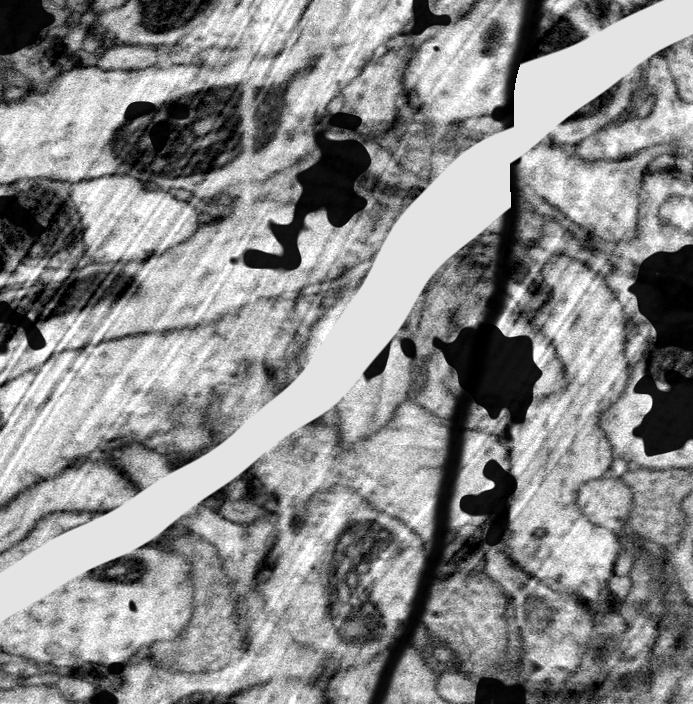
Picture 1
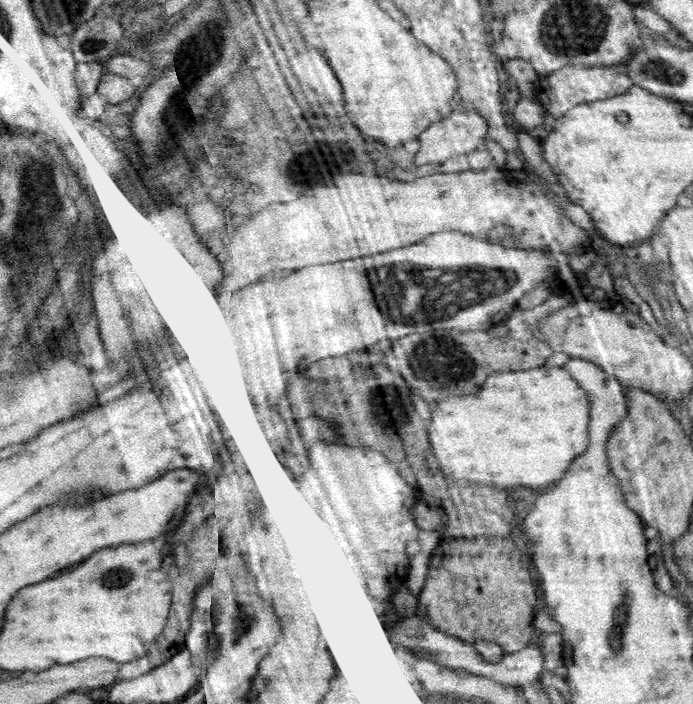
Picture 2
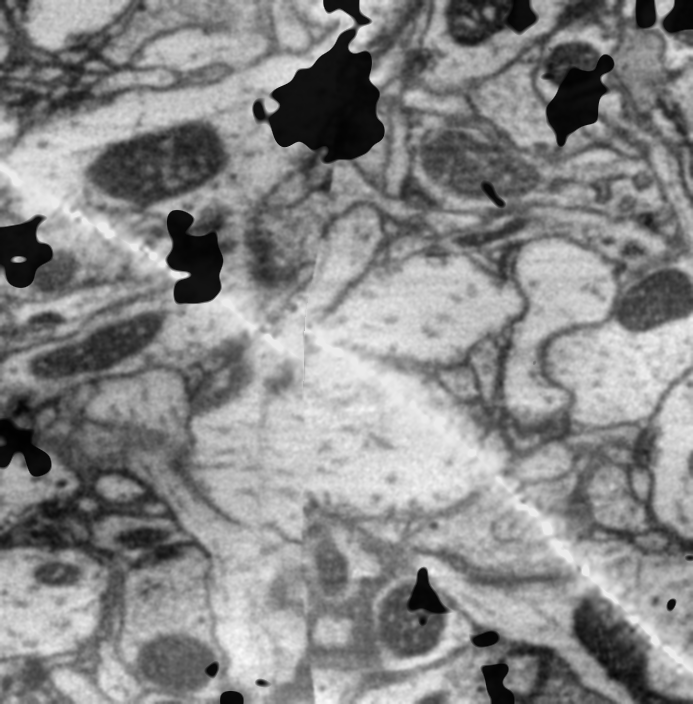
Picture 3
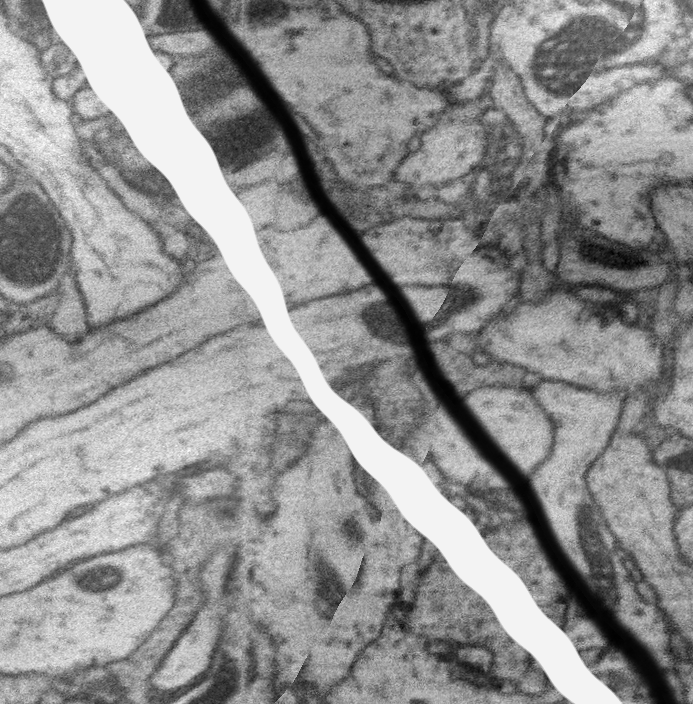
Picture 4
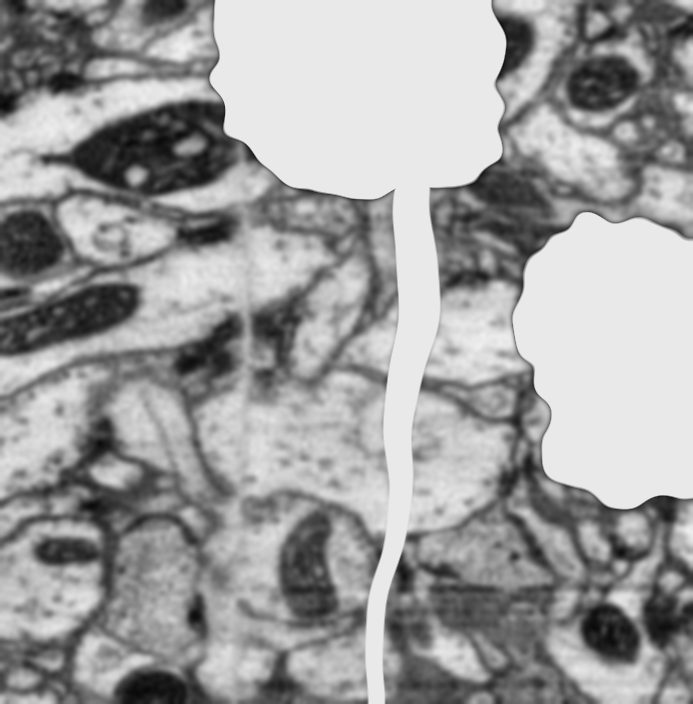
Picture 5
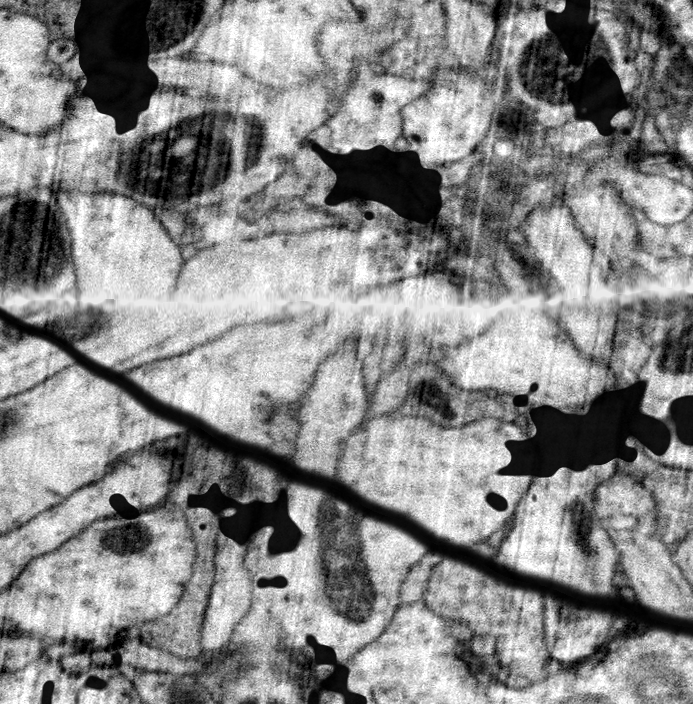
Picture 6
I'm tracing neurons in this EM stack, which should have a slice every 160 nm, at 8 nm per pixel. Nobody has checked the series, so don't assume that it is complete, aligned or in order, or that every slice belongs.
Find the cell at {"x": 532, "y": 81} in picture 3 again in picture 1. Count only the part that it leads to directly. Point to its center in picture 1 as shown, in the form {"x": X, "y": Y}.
{"x": 602, "y": 197}

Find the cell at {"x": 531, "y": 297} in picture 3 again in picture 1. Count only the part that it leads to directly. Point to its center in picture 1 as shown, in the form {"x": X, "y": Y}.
{"x": 557, "y": 447}

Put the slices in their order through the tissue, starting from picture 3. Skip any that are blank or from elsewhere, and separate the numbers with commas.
3, 5, 1, 6, 4, 2

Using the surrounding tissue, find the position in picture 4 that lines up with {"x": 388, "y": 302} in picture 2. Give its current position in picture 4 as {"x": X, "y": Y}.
{"x": 390, "y": 328}

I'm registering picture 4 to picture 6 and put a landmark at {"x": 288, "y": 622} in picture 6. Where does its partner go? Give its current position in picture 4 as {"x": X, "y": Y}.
{"x": 267, "y": 648}

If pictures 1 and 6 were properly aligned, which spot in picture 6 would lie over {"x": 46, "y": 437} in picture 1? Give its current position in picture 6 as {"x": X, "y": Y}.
{"x": 74, "y": 438}

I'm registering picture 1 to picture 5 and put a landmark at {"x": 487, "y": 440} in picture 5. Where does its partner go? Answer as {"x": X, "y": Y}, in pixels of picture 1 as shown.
{"x": 470, "y": 457}

